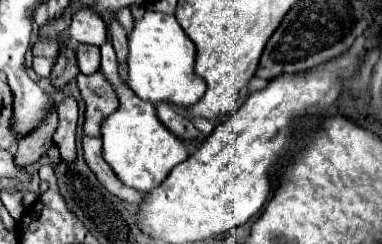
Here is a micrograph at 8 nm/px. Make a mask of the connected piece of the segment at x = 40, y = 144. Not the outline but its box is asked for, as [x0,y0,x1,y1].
[16,109,58,167]

